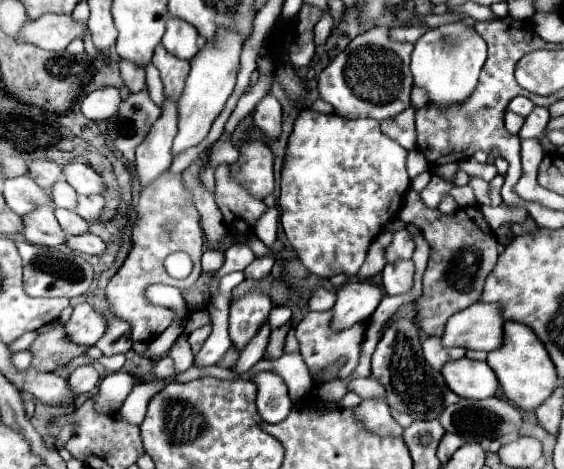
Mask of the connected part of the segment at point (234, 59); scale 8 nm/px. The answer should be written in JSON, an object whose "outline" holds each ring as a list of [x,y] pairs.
{"outline":[[[219,29],[217,37],[209,43],[205,43],[201,47],[199,55],[193,57],[191,73],[185,81],[185,91],[177,103],[177,107],[179,107],[179,131],[177,131],[175,141],[173,141],[173,151],[171,151],[173,157],[187,151],[189,147],[199,145],[207,137],[213,119],[219,115],[219,111],[223,109],[225,101],[229,99],[229,95],[235,87],[235,77],[237,77],[237,69],[239,69],[239,55],[241,55],[243,41],[245,39],[239,33],[229,33],[229,29]]]}

